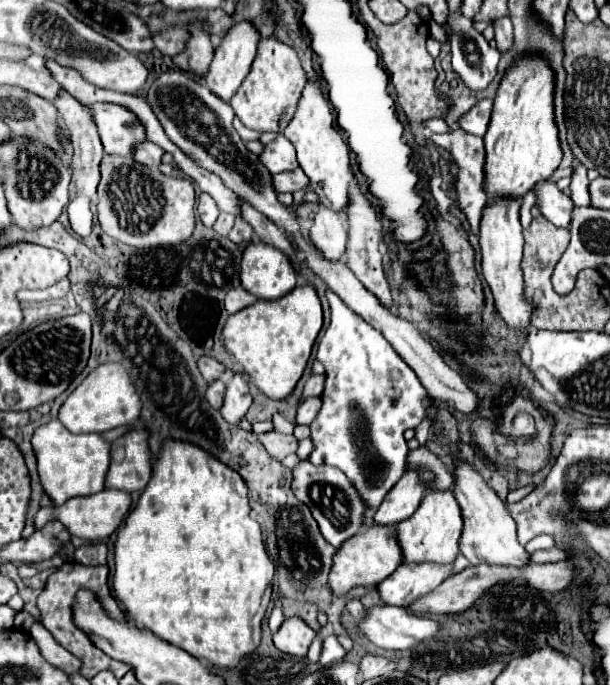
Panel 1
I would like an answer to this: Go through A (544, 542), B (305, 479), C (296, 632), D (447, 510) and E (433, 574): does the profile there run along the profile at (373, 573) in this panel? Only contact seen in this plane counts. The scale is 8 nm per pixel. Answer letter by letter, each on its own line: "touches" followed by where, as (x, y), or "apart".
A: apart
B: touches (350, 538)
C: apart
D: touches (399, 544)
E: touches (391, 573)

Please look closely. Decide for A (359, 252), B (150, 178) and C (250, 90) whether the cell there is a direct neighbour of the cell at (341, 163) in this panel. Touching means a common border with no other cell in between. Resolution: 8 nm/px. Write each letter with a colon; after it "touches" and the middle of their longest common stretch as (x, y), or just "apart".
A: touches (350, 199)
B: apart
C: touches (297, 106)

